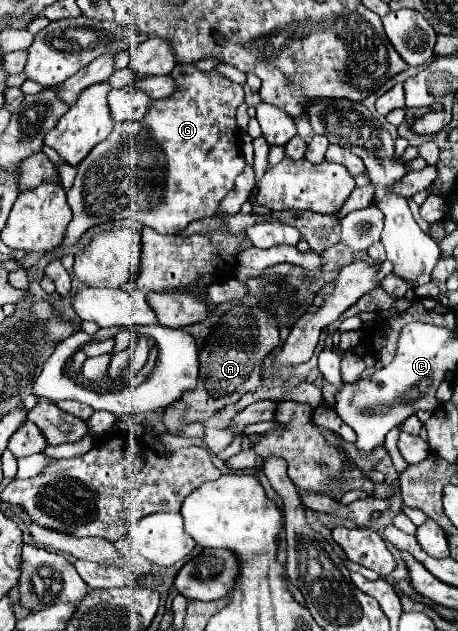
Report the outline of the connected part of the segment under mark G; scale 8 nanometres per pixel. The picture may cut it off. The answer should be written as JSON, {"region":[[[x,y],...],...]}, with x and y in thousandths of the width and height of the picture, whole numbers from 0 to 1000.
{"region":[[[386,101],[373,117],[386,133],[386,146],[378,146],[378,152],[334,158],[317,187],[303,193],[251,197],[238,219],[216,225],[168,263],[164,292],[146,304],[159,349],[151,352],[138,380],[142,390],[159,390],[186,365],[260,345],[303,352],[347,371],[391,371],[413,352],[461,342],[491,307],[509,301],[513,282],[535,266],[535,254],[517,235],[517,225],[526,228],[526,206],[513,193],[513,174],[531,165],[531,136],[504,130],[474,111],[439,114],[421,101]]]}

